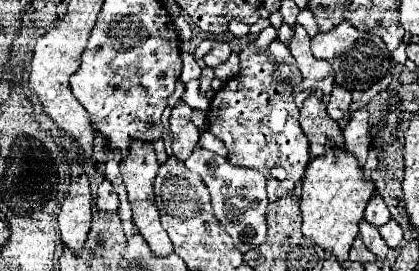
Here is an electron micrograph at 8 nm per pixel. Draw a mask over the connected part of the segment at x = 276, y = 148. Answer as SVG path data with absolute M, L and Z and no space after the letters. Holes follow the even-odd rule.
M279 38L267 48L257 48L251 42L239 52L239 66L239 74L227 80L211 100L207 112L209 132L227 146L227 160L233 166L255 168L267 178L267 196L269 202L275 202L295 192L309 162L309 140L299 126L299 108L293 102L293 90L301 82L301 72L289 48ZM275 166L287 170L285 180L271 176Z

